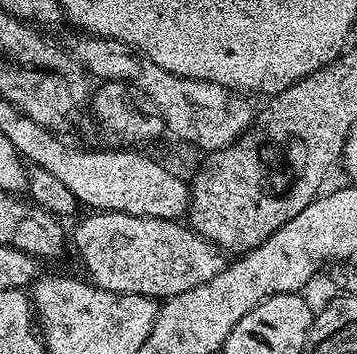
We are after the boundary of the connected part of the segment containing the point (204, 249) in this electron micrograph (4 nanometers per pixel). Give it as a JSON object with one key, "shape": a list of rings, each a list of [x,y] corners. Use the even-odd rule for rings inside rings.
{"shape":[[[98,211],[80,220],[76,221],[77,229],[71,232],[71,248],[85,263],[84,275],[105,291],[145,295],[164,302],[170,296],[210,282],[227,265],[226,249],[176,220]]]}

